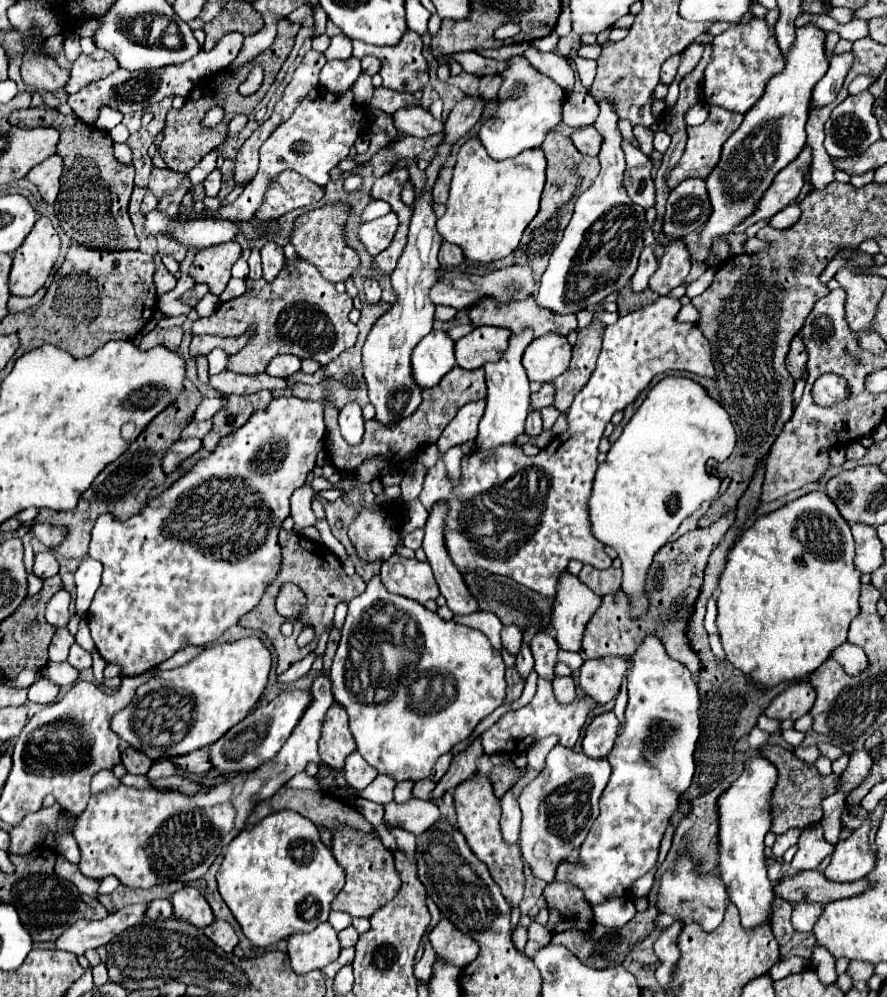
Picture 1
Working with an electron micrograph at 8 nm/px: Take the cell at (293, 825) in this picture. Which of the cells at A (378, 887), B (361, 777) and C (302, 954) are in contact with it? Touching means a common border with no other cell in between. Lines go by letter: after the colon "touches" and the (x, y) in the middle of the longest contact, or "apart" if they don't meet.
A: touches (344, 877)
B: apart
C: touches (306, 932)

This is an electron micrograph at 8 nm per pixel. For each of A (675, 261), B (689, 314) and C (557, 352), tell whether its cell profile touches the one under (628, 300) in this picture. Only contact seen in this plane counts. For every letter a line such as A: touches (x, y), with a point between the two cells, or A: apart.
A: touches (654, 291)
B: apart
C: apart

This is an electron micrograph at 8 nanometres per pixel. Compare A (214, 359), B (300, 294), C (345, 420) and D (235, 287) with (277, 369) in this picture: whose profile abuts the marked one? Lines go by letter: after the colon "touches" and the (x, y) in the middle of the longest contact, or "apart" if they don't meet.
A: apart
B: touches (279, 354)
C: apart
D: apart

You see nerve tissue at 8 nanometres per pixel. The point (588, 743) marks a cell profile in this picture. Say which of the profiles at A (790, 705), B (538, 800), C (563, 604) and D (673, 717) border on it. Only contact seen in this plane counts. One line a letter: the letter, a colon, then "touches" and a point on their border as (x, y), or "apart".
A: apart
B: touches (593, 757)
C: apart
D: touches (614, 743)

